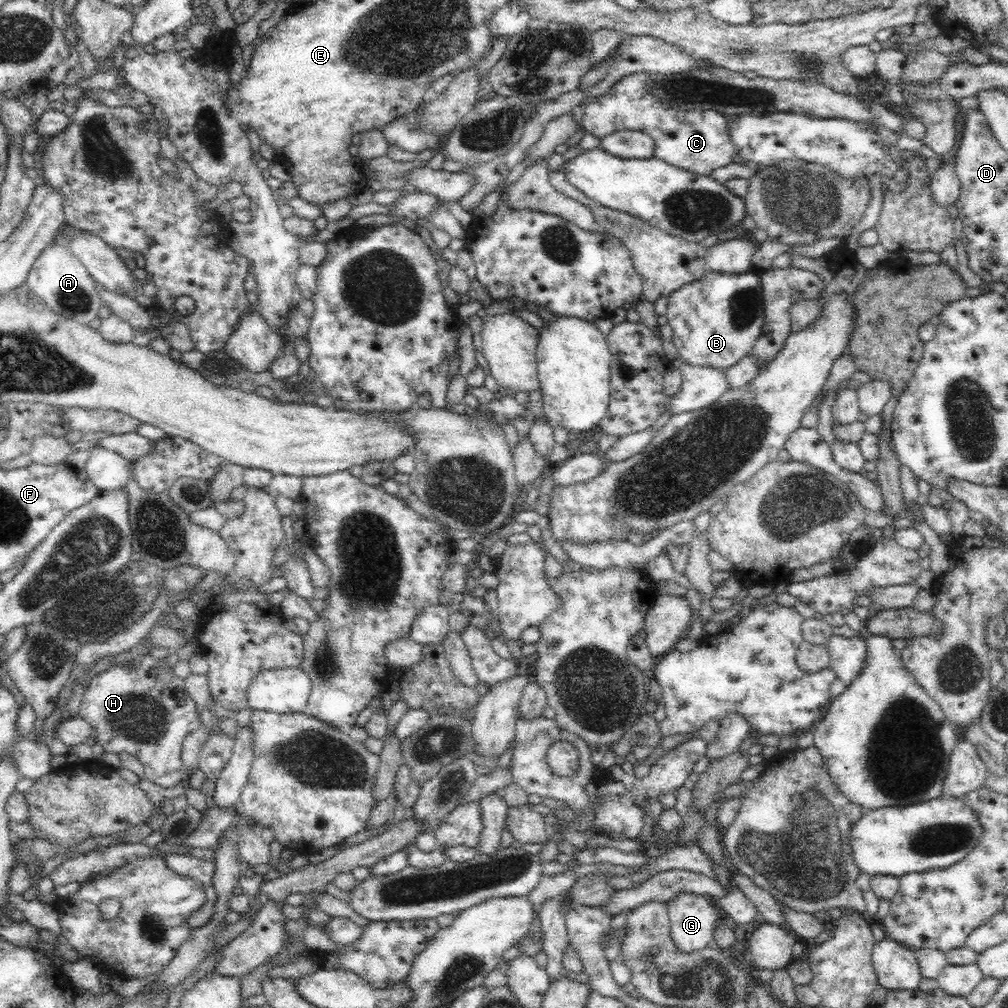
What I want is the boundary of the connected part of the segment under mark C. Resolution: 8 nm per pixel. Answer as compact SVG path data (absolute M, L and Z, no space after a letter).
M650 73L628 74L613 84L606 94L598 96L590 104L584 104L579 112L582 132L600 139L616 131L642 131L652 137L652 156L698 175L708 175L732 164L737 152L727 115L712 109L680 110L666 106L647 89L649 76Z

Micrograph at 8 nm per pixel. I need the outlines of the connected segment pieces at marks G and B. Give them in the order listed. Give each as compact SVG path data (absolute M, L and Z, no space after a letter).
M687 890L667 902L670 937L680 953L702 950L713 938L721 913L710 898Z
M708 270L700 280L682 286L667 297L667 310L662 321L668 323L672 328L671 340L676 346L680 358L692 366L725 370L751 354L754 342L760 337L765 321L760 275L753 271L729 274Z

